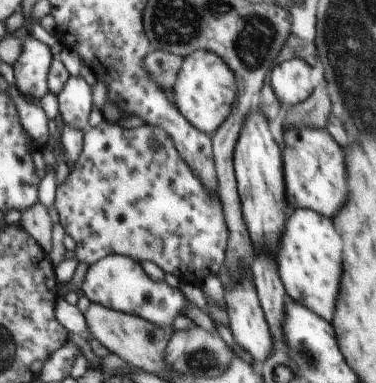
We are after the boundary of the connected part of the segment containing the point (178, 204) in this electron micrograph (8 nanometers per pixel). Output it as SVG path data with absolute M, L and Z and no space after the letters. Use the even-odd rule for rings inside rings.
M106 119L102 120L97 126L86 129L83 133L83 150L78 161L73 165L64 183L57 187L55 201L53 204L59 213L59 223L64 228L65 233L70 235L76 242L75 257L82 263L88 265L95 264L97 260L109 256L111 253L131 257L134 261L149 261L161 267L165 273L176 275L179 281L188 285L202 287L208 275L216 275L221 270L227 248L229 231L223 214L221 201L214 196L203 185L198 176L190 169L189 165L178 153L175 143L169 138L167 131L156 126L145 124L141 127L128 129L119 124L110 124ZM158 139L160 147L154 151L150 149L150 141Z

